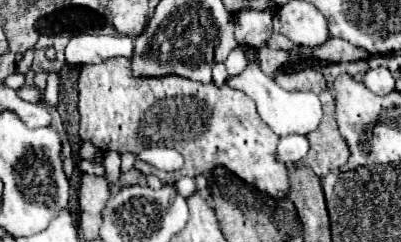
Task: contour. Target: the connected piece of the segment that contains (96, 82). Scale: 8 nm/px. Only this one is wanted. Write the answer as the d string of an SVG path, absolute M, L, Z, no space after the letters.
M113 57L97 65L81 67L79 113L81 139L91 141L101 151L129 151L133 155L143 147L169 147L179 151L185 163L173 173L159 171L139 159L135 161L135 169L145 175L155 173L163 183L177 181L185 175L195 177L209 173L213 167L223 165L273 199L289 195L289 165L283 165L275 157L279 135L261 121L255 103L227 83L223 87L215 83L203 85L177 75L135 79L129 73L127 57Z

